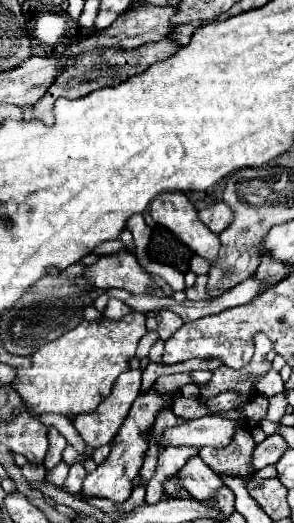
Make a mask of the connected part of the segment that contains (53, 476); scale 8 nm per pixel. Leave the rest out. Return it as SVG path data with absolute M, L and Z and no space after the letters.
M58 463L52 471L46 473L46 481L48 481L48 483L56 483L56 485L60 487L60 485L64 483L66 475L68 475L68 469L70 469L70 467L68 467L66 463Z

